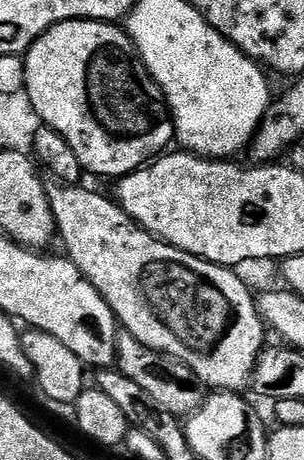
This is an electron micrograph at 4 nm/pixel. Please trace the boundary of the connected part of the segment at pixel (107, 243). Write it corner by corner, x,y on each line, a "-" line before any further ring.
79,183
76,185
52,184
47,190
49,207
55,220
58,240
60,242
63,240
63,245
67,248
65,250
66,256
79,268
81,276
102,295
107,306
115,313
116,322
122,326
126,333
133,335
133,339
139,341
145,347
157,353
164,353
166,357
172,357
175,361
185,363
185,367
189,367
193,371
193,375
200,386
206,387
211,391
242,390
242,385
246,386
250,382
255,359
264,348
263,333
265,334
265,326
259,318
259,311
256,300
253,298
253,293
237,277
234,268
202,261
199,257
189,255
177,247
168,245
165,241
160,241
152,233
147,233
143,230
110,196
107,196
108,198
102,197
101,194
94,193
91,189
82,189
82,187
83,185

